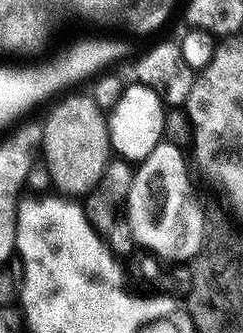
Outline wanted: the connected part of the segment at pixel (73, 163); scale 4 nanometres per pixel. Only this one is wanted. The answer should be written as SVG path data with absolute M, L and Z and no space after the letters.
M52 107L48 108L46 113L47 118L41 121L43 128L41 161L43 157L48 175L59 187L60 194L90 194L94 190L91 188L103 181L105 167L113 157L109 135L99 137L99 129L103 129L107 124L107 117L99 121L100 113L58 113Z

